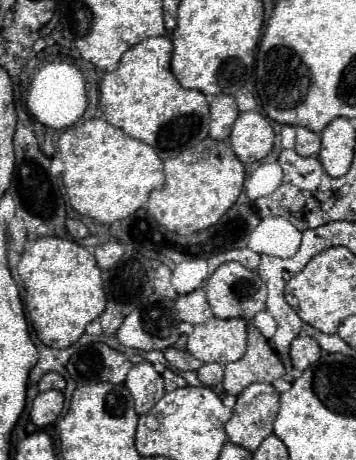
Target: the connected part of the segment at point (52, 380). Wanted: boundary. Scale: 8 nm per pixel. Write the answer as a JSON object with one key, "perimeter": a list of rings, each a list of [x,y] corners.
{"perimeter":[[[50,371],[50,373],[46,373],[46,375],[40,379],[38,387],[40,387],[40,391],[50,391],[50,389],[62,391],[62,389],[66,387],[66,379],[64,379],[60,373]]]}

